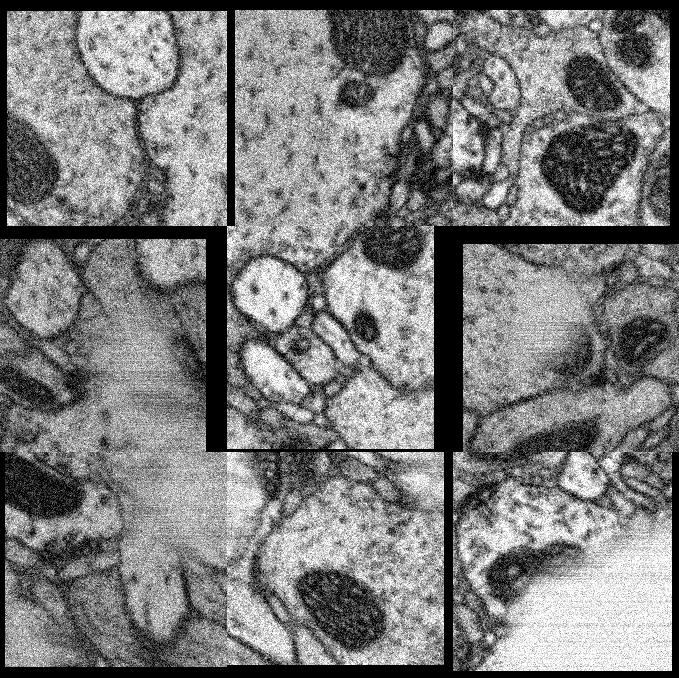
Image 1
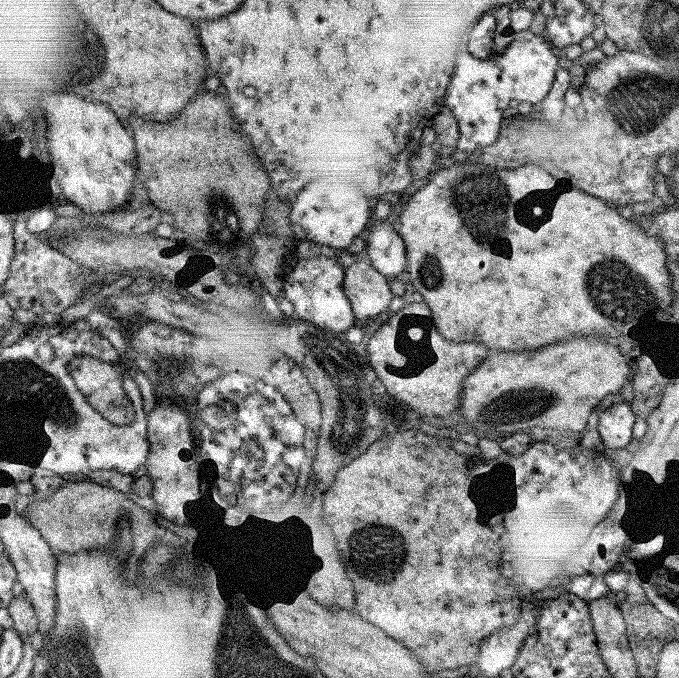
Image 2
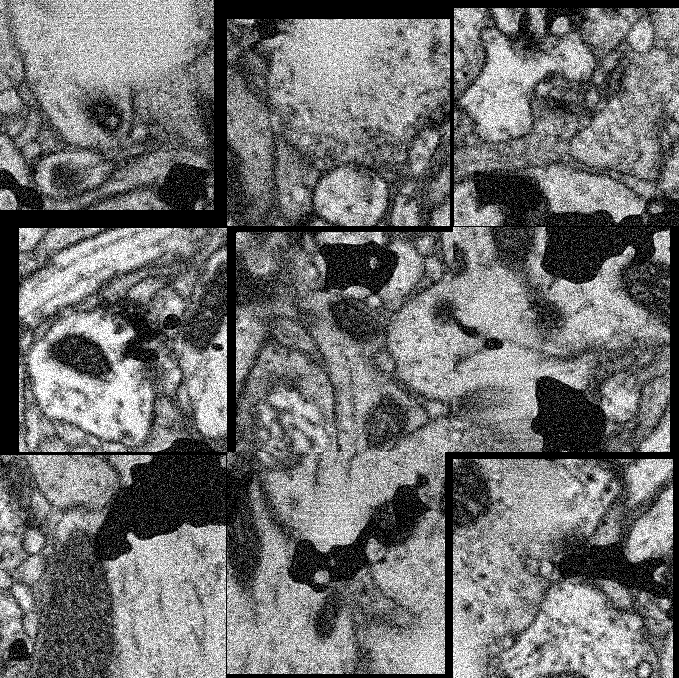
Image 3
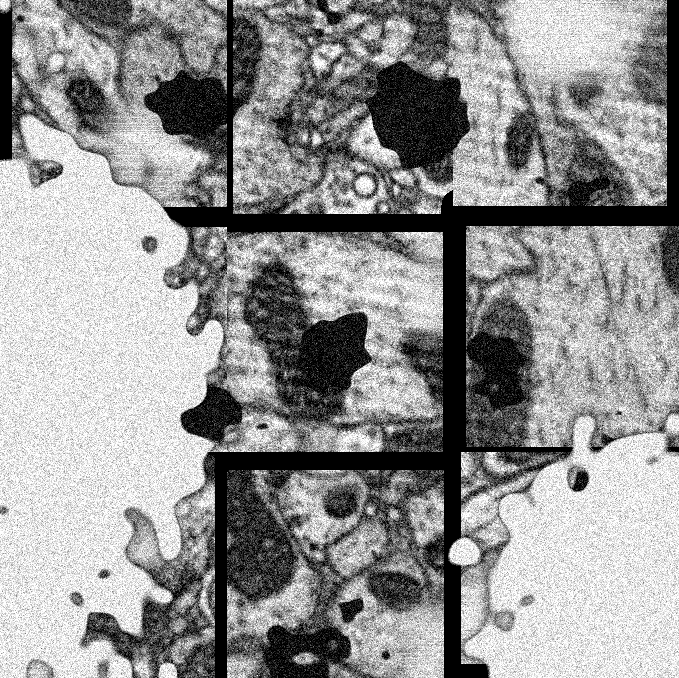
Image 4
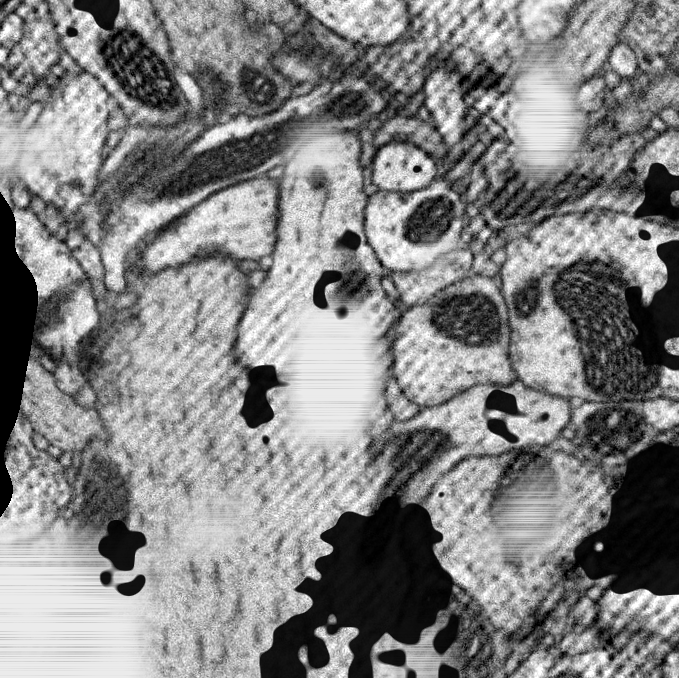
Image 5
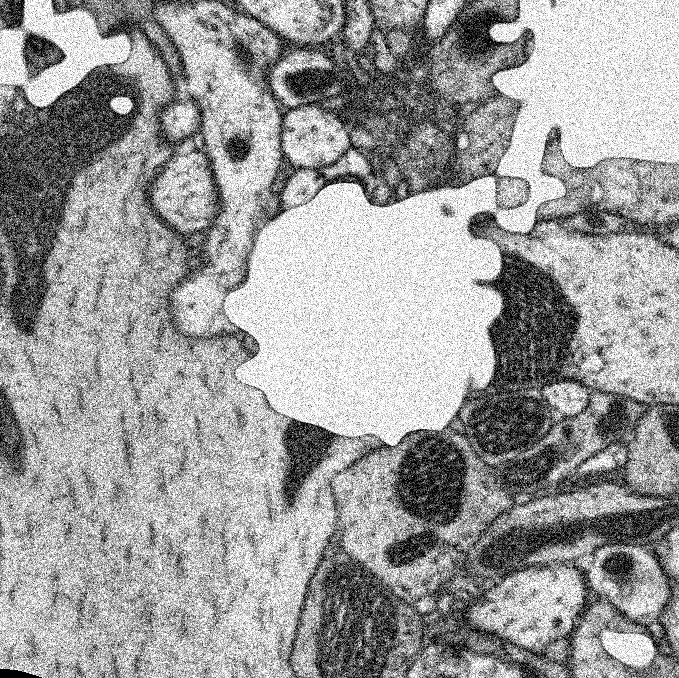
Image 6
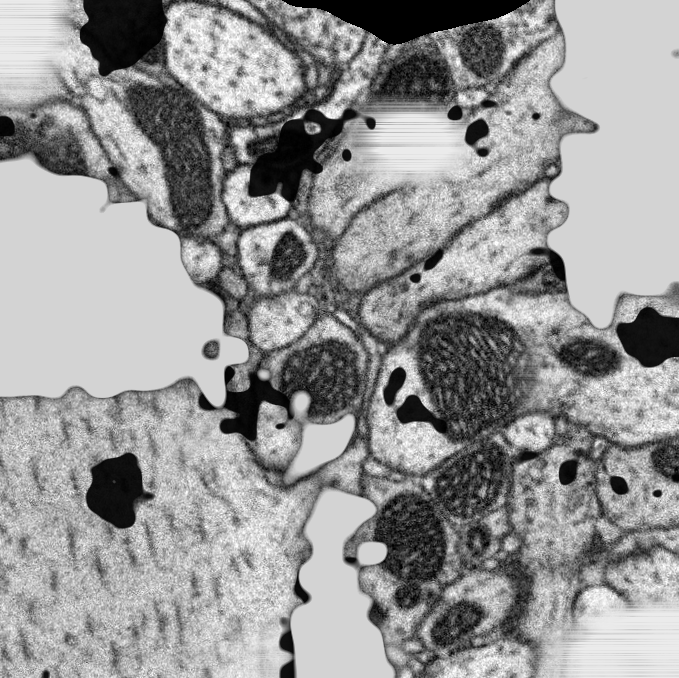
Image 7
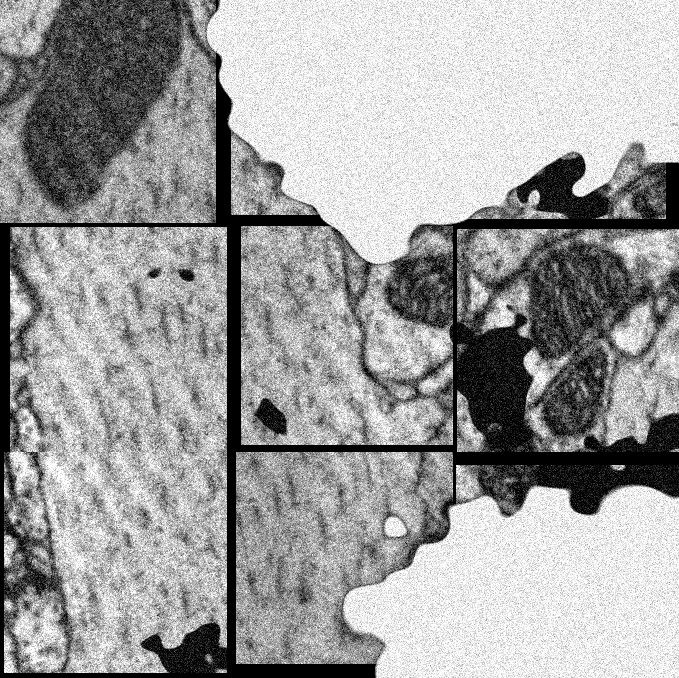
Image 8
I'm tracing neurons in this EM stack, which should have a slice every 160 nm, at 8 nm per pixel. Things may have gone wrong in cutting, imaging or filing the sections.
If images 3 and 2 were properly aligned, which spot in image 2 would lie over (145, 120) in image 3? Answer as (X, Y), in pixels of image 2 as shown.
(132, 161)

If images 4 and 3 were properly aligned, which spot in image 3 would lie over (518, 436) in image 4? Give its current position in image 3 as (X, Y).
(90, 643)

